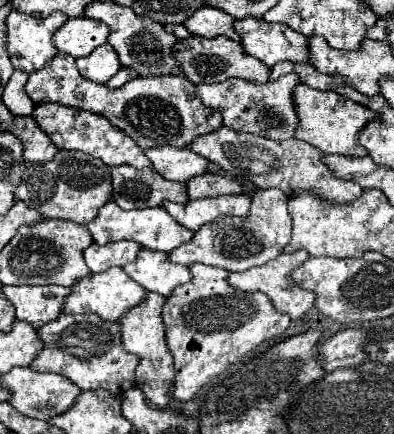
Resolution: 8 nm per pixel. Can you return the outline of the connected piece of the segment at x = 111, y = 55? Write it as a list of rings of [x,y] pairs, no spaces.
[[[101,45],[93,49],[93,53],[89,53],[87,57],[75,59],[75,63],[79,73],[85,79],[91,79],[95,83],[107,83],[121,69],[117,53],[109,45]]]

